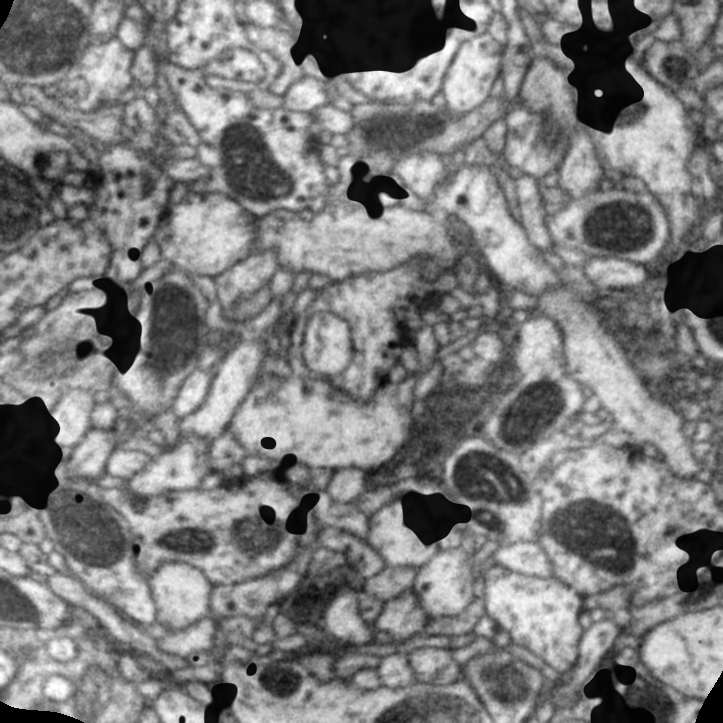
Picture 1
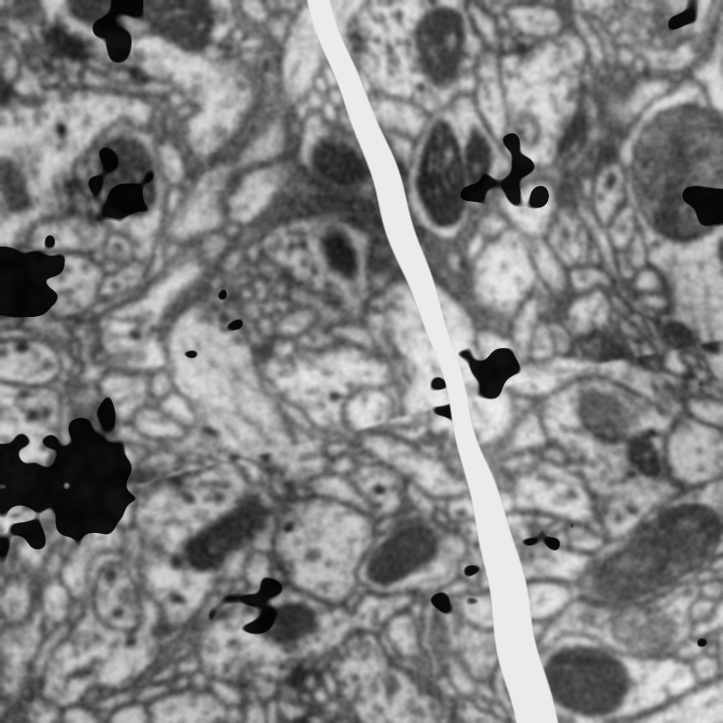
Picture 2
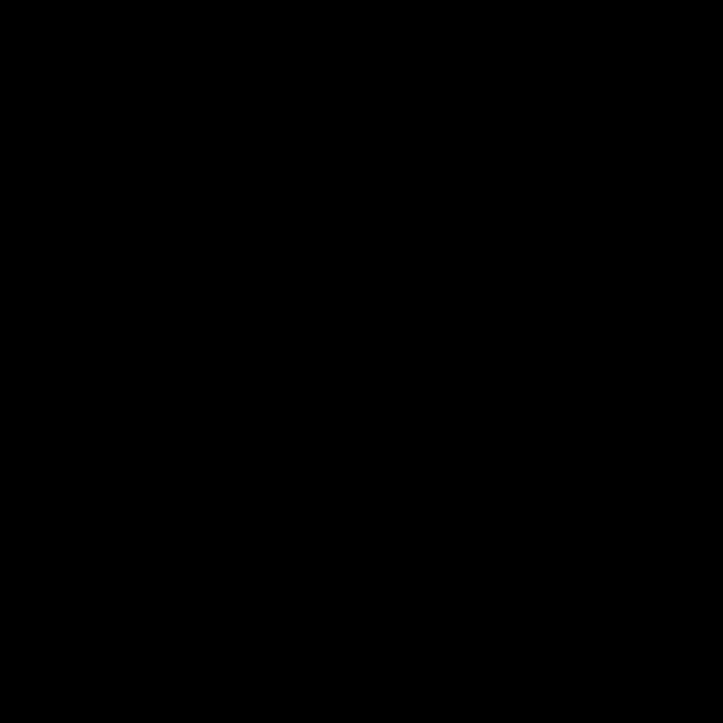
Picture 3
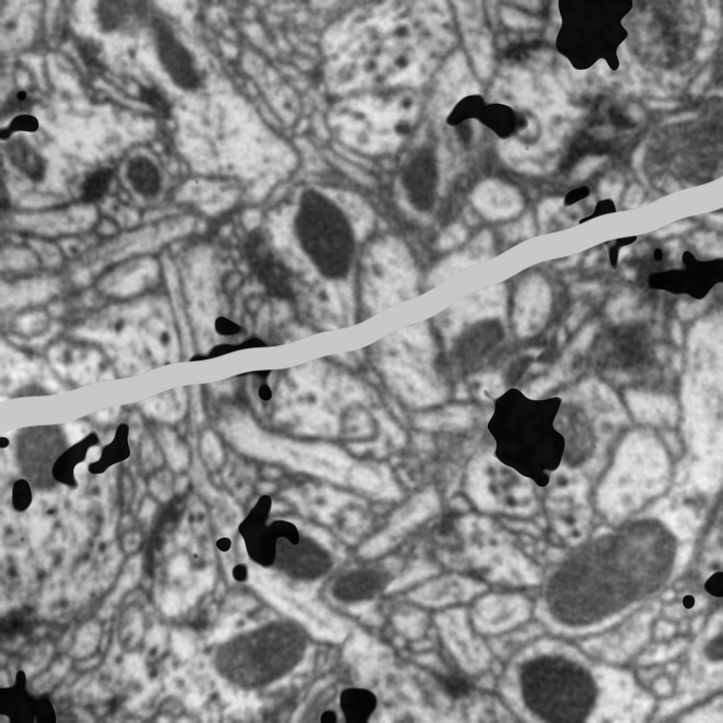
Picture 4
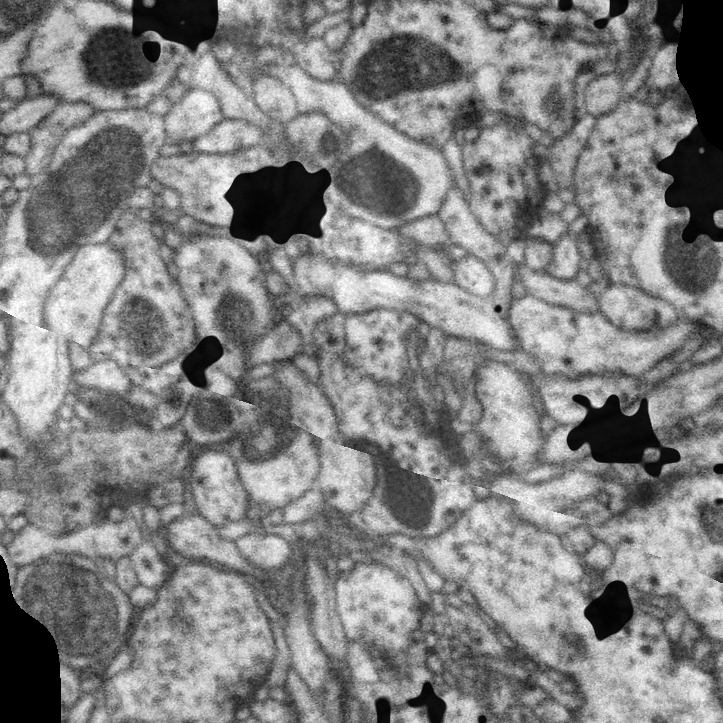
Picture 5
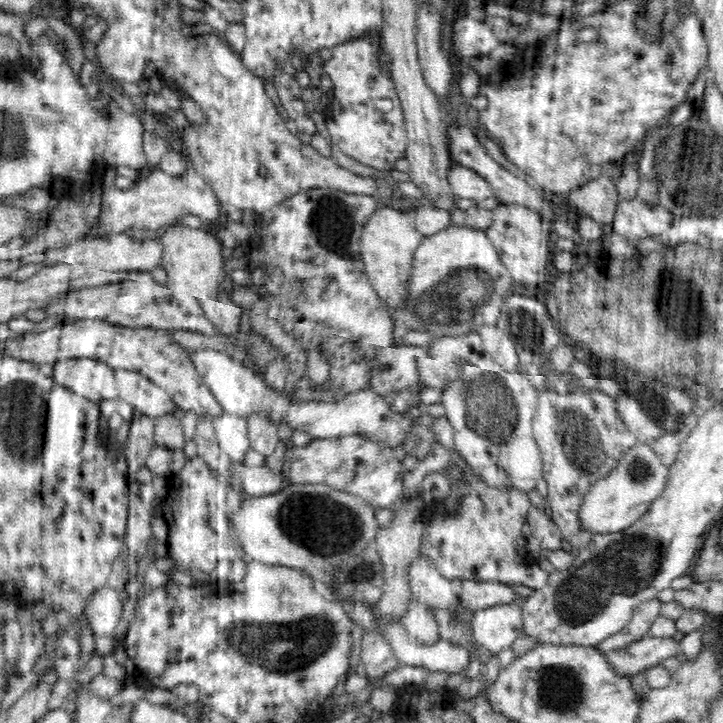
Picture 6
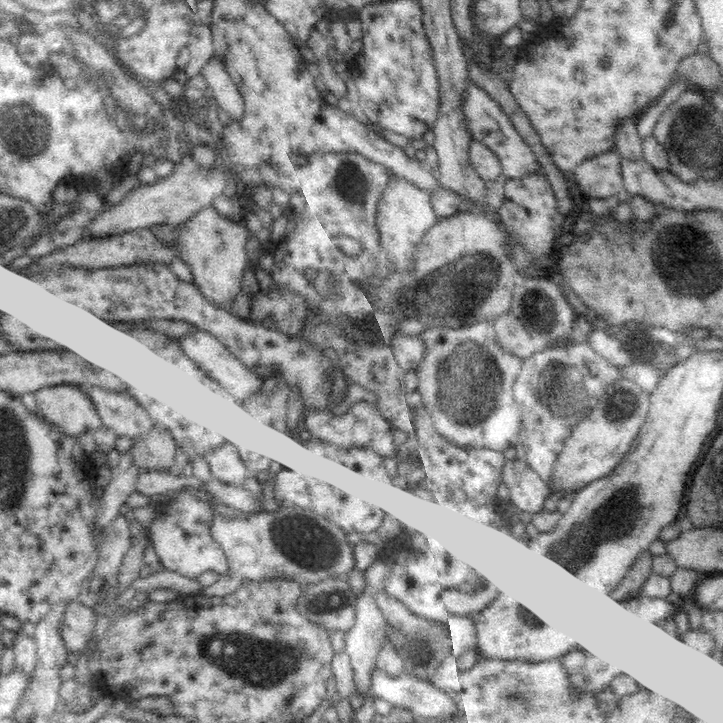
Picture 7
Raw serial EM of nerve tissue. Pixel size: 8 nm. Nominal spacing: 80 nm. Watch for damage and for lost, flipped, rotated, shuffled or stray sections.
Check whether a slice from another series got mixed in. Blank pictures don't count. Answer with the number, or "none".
none

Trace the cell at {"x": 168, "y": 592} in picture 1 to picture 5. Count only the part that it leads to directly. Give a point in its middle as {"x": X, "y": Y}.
{"x": 73, "y": 312}

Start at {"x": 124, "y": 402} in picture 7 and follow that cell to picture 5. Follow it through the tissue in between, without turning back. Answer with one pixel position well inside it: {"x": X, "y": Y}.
{"x": 572, "y": 295}

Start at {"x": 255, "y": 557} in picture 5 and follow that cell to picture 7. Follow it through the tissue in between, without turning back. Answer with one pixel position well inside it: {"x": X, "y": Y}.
{"x": 486, "y": 164}

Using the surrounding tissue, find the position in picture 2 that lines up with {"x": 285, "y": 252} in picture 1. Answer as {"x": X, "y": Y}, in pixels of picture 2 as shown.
{"x": 325, "y": 473}

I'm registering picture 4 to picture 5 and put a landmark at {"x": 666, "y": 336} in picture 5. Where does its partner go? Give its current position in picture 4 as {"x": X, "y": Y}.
{"x": 61, "y": 341}

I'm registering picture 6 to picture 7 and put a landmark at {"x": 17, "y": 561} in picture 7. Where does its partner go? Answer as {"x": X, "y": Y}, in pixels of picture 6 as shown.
{"x": 44, "y": 537}

